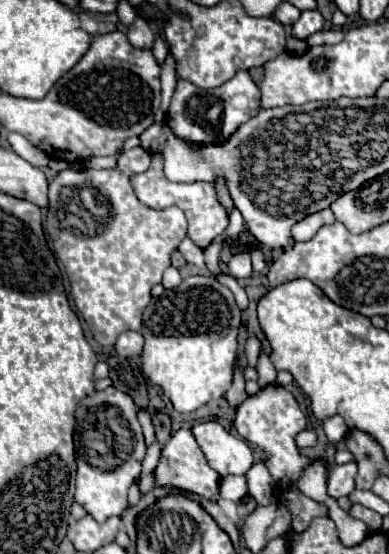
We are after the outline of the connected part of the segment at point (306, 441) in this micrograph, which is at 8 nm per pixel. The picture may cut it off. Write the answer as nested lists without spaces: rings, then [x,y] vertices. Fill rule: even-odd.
[[[305,429],[297,434],[295,440],[298,447],[313,447],[317,443],[317,435],[314,430]]]

